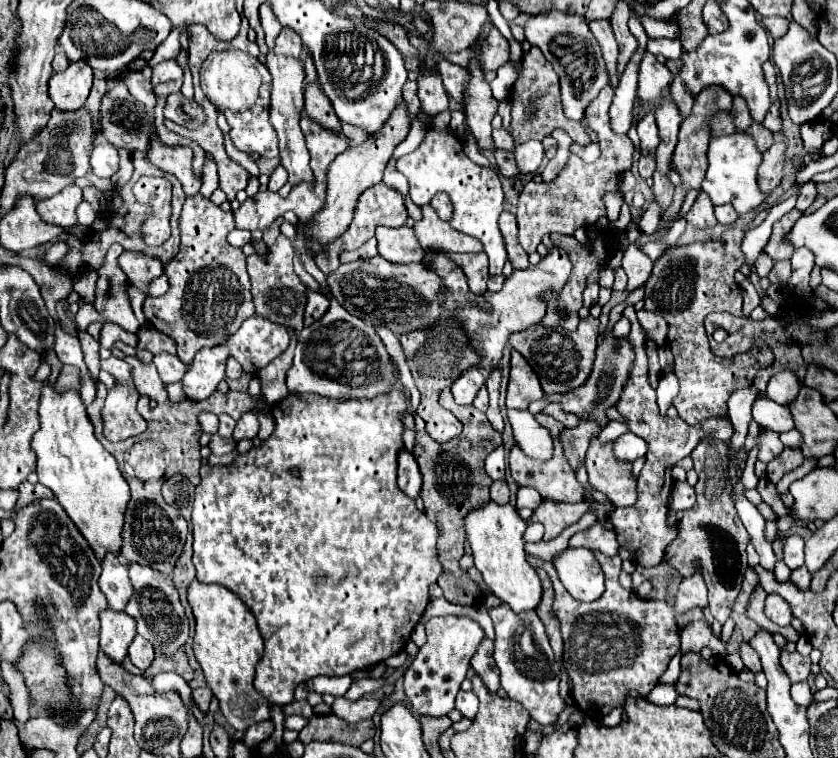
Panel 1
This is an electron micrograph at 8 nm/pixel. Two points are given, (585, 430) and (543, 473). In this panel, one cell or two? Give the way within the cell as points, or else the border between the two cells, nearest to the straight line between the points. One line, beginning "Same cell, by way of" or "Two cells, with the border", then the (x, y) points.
Two cells, with the border (565, 427), (564, 432), (561, 433), (560, 440), (563, 446), (563, 453), (565, 454), (565, 459), (568, 459), (570, 466), (574, 469)

